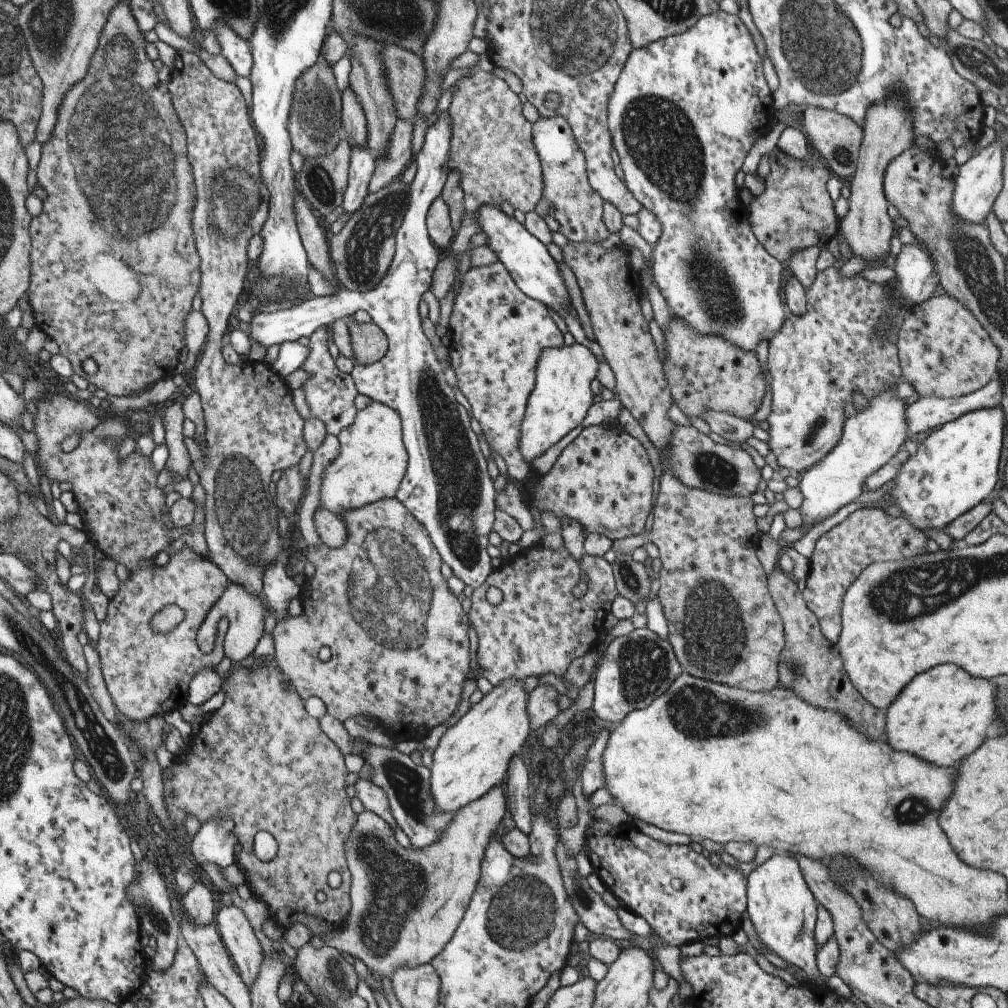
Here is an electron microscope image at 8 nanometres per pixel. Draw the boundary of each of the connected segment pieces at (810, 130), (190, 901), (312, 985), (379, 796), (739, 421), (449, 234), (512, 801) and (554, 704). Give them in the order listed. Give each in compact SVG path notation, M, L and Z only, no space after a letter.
M812 105L803 107L804 130L812 148L822 156L827 166L839 178L854 176L858 166L859 148L863 140L863 128L849 116Z
M195 882L184 895L182 912L192 924L210 924L215 920L212 894L203 883Z
M311 941L295 951L295 970L301 981L308 986L308 990L314 994L318 1001L324 1000L324 1003L329 1005L330 1002L336 1002L336 1000L347 1001L348 999L357 998L356 986L358 979L356 971L353 964L344 962L345 959L341 951L328 946L316 948L316 946L312 946Z
M358 778L354 788L356 788L355 797L362 802L366 811L372 811L383 818L393 831L398 828L398 824L390 810L388 796L380 786L376 786L372 781Z
M710 410L710 412L704 413L702 419L710 426L714 434L728 442L736 442L738 445L746 442L754 434L755 426L752 422L725 412Z
M440 196L432 202L427 214L427 229L431 241L441 250L448 250L455 232L449 208Z
M514 756L510 760L508 778L506 778L506 792L508 794L508 808L518 830L526 836L532 832L534 816L530 812L533 791L530 783L529 769L522 756Z
M549 684L538 685L528 697L526 712L530 718L530 728L536 730L545 724L552 722L560 714L558 706L559 692Z

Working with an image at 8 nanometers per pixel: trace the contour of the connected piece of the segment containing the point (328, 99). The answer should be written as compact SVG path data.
M320 55L318 62L298 78L294 88L292 112L288 121L293 150L304 158L330 156L345 136L341 123L342 112L341 94L334 78L333 68L328 66L324 56Z

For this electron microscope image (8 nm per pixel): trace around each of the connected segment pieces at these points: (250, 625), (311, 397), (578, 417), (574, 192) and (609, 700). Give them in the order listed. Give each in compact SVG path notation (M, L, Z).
M228 582L224 594L210 608L210 612L206 614L206 618L198 630L196 642L204 654L210 654L215 647L218 623L221 618L226 616L229 627L224 639L224 652L225 656L230 658L233 666L238 666L239 662L242 662L246 656L250 656L254 652L256 645L259 643L260 638L262 638L265 619L268 614L269 609L262 595L250 594L242 586L238 586L234 582Z
M319 327L309 336L308 350L310 350L310 354L302 362L300 368L306 371L310 377L301 387L306 394L310 414L324 422L327 434L338 436L356 418L357 409L354 405L354 398L359 392L356 390L352 375L340 372L336 368L335 360L328 352L328 334L326 332L328 332L327 327Z
M578 342L542 350L536 366L535 387L528 397L524 420L520 426L520 454L526 464L531 465L570 430L582 425L594 402L590 384L597 376L598 362L597 357Z
M555 116L552 118L540 117L533 123L532 132L533 143L542 165L542 180L544 180L542 198L540 198L540 202L536 204L535 211L541 217L546 216L546 214L552 214L560 226L559 232L564 234L564 236L572 242L602 244L602 242L605 242L610 236L610 232L608 228L606 228L606 224L604 224L603 220L604 200L589 183L585 154L580 150L570 124L568 124L568 121L563 116Z
M634 628L628 635L613 639L606 647L603 658L596 670L594 678L594 701L592 708L598 718L604 721L622 722L630 712L644 710L656 698L670 688L670 685L682 674L681 664L675 655L669 640L661 638L647 628Z

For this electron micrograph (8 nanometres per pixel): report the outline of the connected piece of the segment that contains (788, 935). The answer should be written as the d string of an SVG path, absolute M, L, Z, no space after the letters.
M789 853L774 854L747 877L746 912L764 950L772 950L782 960L798 966L810 977L819 974L814 940L818 905L806 884L798 860Z

